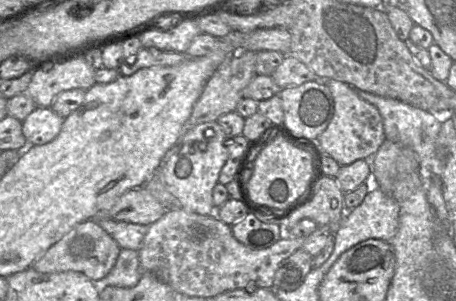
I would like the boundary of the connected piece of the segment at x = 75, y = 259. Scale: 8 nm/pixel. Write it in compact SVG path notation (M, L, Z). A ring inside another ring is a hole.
M88 220L78 224L41 255L32 267L40 273L76 271L85 274L92 281L101 281L114 267L121 247L99 224Z

